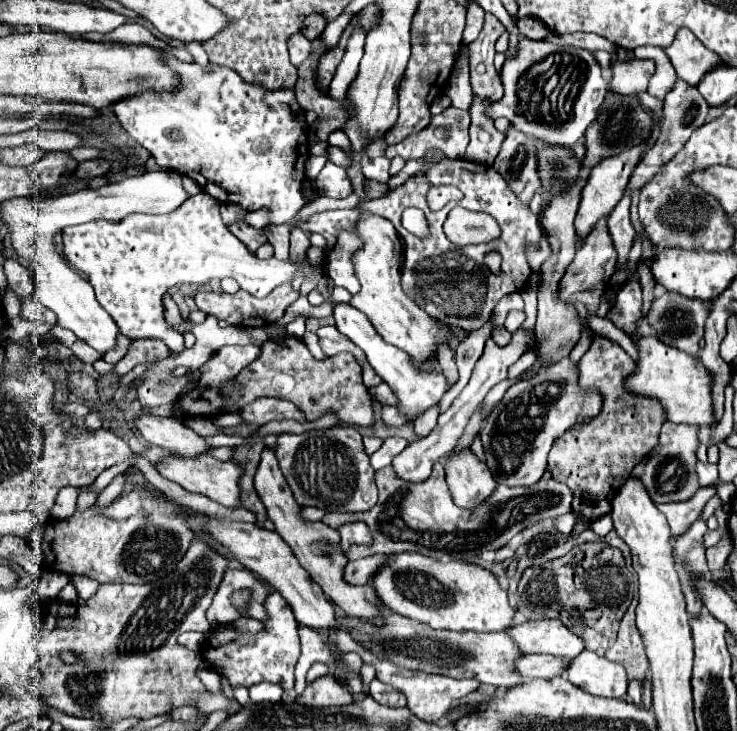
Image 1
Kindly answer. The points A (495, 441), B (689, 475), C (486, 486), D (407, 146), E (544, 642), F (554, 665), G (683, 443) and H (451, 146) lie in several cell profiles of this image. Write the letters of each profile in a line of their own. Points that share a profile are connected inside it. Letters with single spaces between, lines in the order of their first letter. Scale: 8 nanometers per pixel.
A
B G
C
D H
E
F

